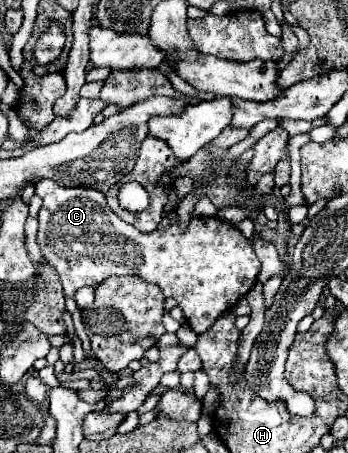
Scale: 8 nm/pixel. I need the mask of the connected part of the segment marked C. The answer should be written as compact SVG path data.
M39 180L37 194L43 198L43 206L39 210L39 234L37 242L43 252L43 260L47 260L57 274L61 276L61 284L65 296L73 298L75 292L83 286L97 286L109 276L141 276L145 282L153 282L161 286L165 298L179 300L179 306L185 314L187 324L195 334L203 334L213 326L213 322L235 308L235 304L255 286L257 274L261 268L259 258L253 250L253 240L245 238L233 224L219 218L191 218L191 224L185 232L179 230L177 214L169 212L167 216L173 220L167 232L153 230L149 234L141 234L131 224L123 222L109 206L101 192L89 188L63 188L53 180Z

